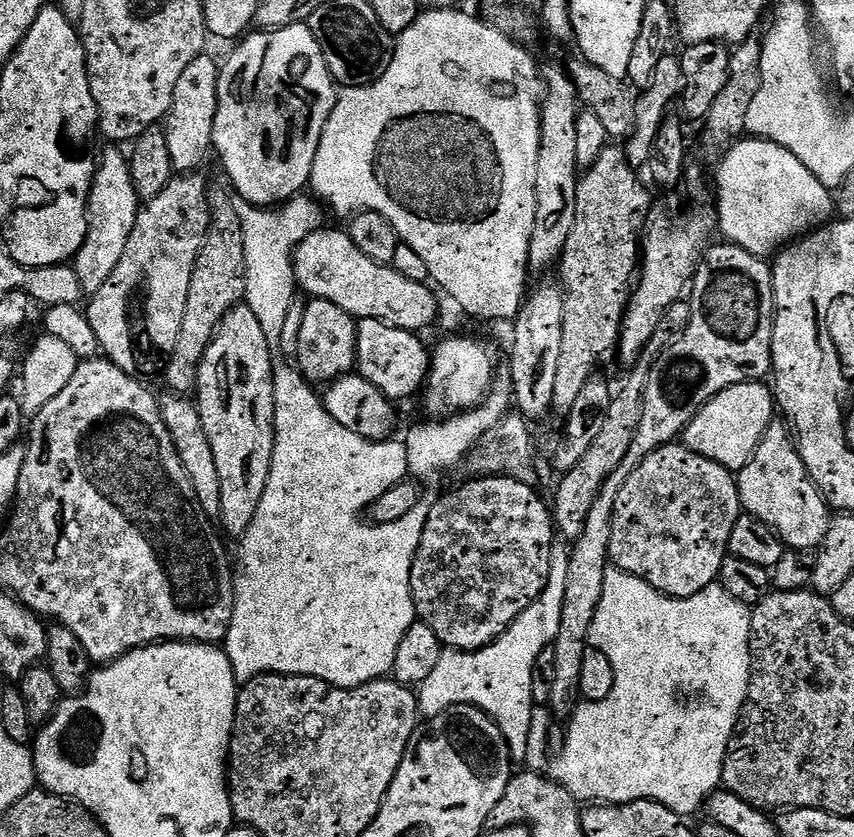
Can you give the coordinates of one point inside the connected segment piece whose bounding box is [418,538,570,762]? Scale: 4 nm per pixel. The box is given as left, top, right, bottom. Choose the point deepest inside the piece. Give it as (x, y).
(497, 678)

